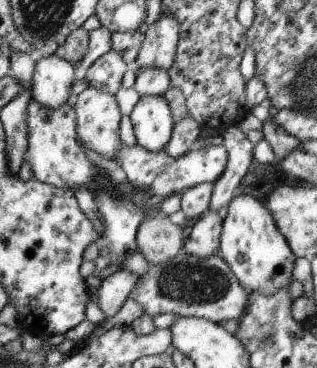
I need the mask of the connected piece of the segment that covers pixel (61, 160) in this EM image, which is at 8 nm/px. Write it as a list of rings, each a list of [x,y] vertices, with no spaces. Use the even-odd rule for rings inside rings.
[[[32,99],[25,108],[25,126],[27,126],[27,146],[24,158],[31,170],[32,179],[56,188],[73,189],[82,185],[88,188],[95,168],[87,161],[86,155],[76,142],[75,110],[68,102],[48,110]]]

